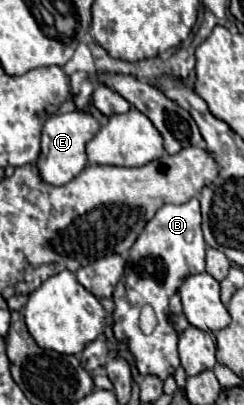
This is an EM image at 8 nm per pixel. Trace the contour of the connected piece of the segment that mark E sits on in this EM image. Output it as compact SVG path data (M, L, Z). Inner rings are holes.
M73 111L73 113L63 113L63 115L55 115L47 119L41 131L41 153L37 161L33 163L37 167L39 177L47 185L65 185L75 175L79 175L79 171L87 165L85 143L97 133L97 129L99 129L97 119L87 113Z

